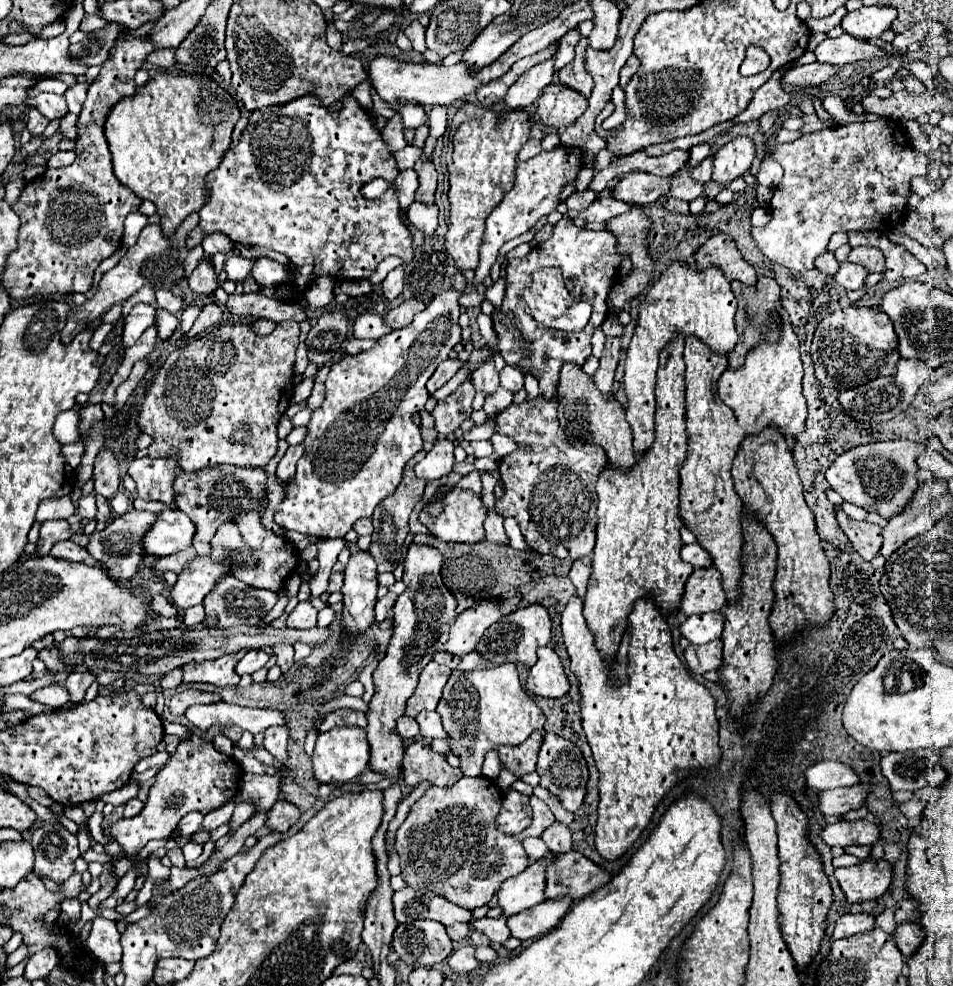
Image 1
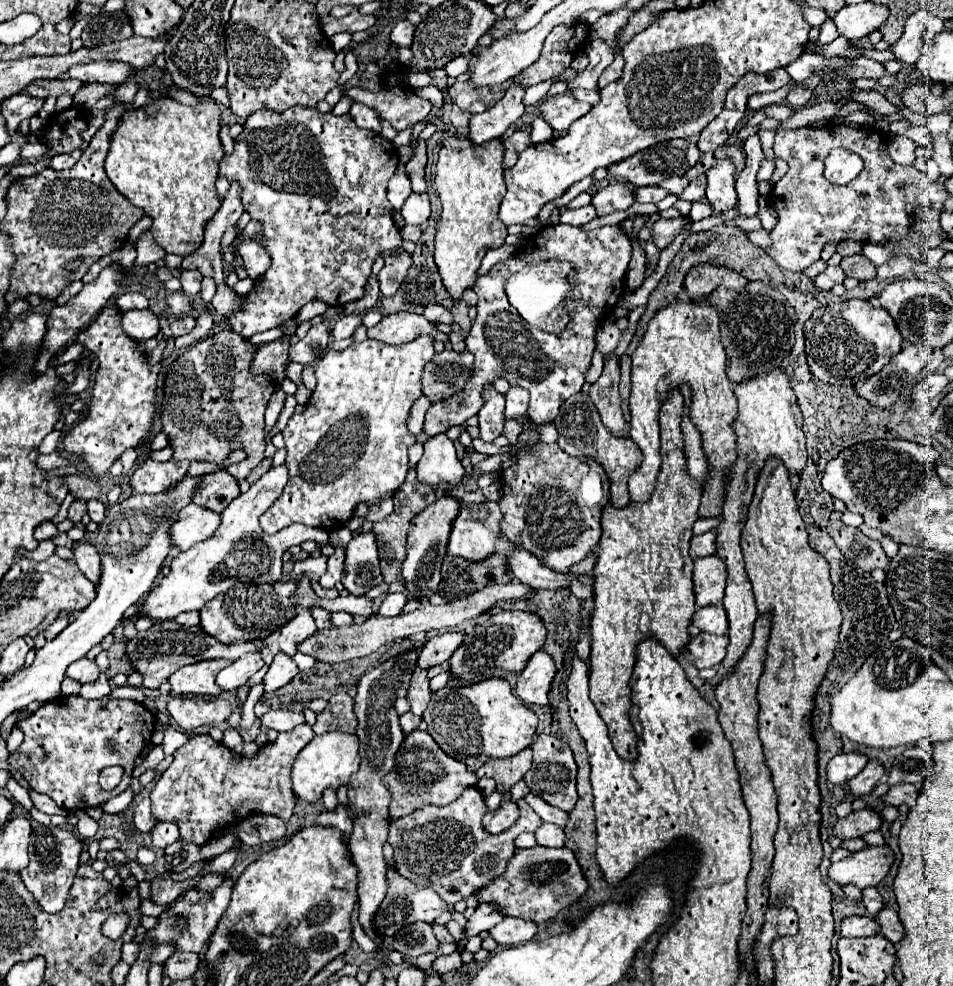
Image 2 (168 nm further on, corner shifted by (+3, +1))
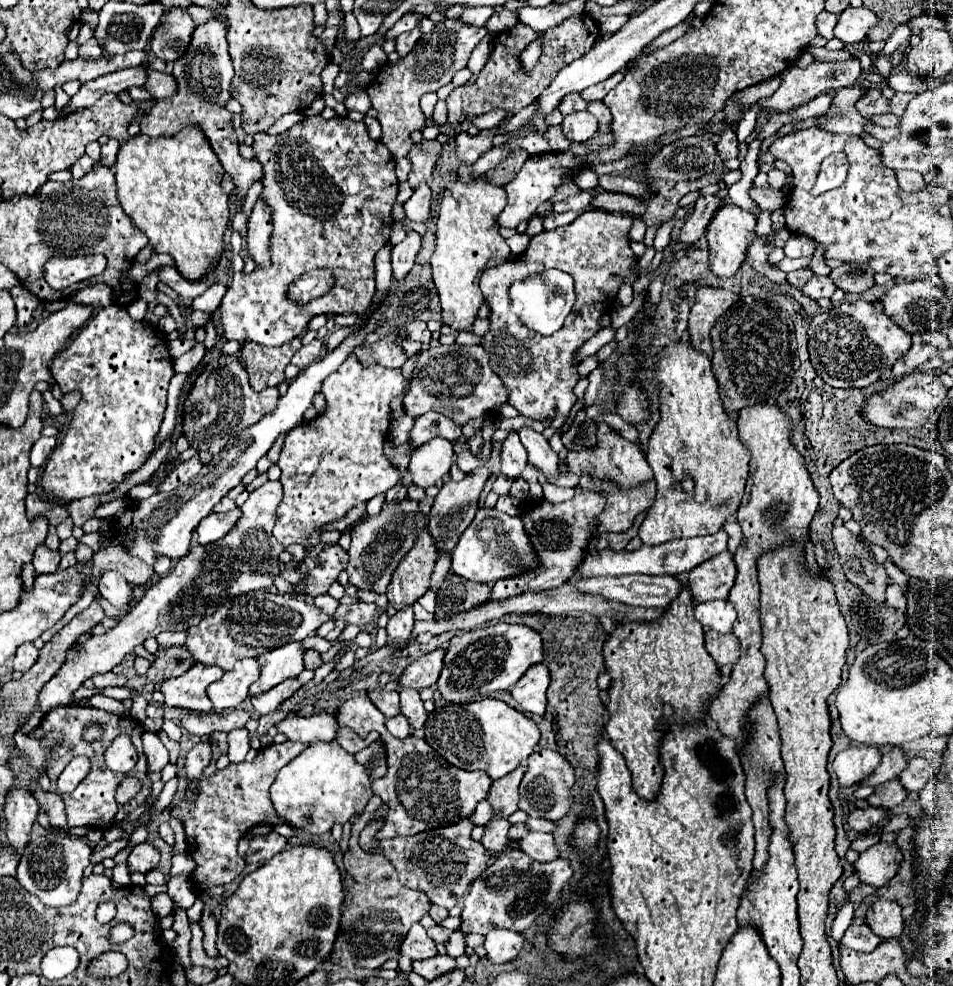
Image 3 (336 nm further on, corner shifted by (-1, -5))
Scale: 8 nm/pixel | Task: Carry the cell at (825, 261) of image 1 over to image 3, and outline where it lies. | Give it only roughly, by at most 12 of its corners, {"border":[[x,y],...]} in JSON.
{"border":[[808,270],[790,272],[788,282],[796,288],[802,286],[814,276]]}

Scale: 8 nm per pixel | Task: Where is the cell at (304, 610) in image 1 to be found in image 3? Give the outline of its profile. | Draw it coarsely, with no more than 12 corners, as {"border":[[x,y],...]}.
{"border":[[302,642],[260,654],[260,694],[304,670]]}

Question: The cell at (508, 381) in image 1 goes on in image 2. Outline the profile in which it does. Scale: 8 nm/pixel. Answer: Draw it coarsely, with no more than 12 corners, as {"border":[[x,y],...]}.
{"border":[[510,388],[506,418],[528,418],[528,392]]}

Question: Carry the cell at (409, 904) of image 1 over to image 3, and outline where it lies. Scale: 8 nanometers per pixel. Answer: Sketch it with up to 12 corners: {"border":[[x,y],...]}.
{"border":[[364,812],[344,854],[346,900],[332,958],[380,968],[398,958],[432,902],[388,858],[364,852]]}

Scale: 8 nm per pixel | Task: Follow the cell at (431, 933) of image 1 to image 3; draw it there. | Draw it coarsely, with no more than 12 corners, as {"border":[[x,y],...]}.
{"border":[[416,922],[402,942],[400,954],[412,960],[434,958],[436,944]]}

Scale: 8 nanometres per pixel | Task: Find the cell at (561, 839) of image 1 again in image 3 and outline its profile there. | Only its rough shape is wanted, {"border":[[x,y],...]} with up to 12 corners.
{"border":[[530,832],[520,840],[522,852],[538,862],[558,858],[554,836]]}

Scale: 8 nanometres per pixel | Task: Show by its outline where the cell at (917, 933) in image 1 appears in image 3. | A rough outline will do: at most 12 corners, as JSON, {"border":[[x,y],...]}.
{"border":[[878,900],[866,924],[884,940],[900,938],[902,908]]}

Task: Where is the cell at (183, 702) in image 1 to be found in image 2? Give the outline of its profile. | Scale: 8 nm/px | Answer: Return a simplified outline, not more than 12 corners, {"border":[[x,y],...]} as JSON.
{"border":[[174,696],[168,712],[184,732],[228,720],[224,698]]}

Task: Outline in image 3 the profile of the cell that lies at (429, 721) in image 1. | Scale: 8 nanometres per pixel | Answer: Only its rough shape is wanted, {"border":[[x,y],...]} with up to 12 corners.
{"border":[[402,714],[388,718],[386,728],[396,738],[412,734],[410,722]]}

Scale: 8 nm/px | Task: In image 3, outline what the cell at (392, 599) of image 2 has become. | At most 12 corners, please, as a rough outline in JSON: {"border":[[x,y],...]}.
{"border":[[412,606],[390,616],[388,644],[408,646],[414,624]]}

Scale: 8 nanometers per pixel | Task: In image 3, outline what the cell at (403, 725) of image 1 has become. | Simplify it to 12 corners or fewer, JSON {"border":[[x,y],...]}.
{"border":[[392,682],[368,692],[368,698],[386,716],[400,714],[398,688]]}

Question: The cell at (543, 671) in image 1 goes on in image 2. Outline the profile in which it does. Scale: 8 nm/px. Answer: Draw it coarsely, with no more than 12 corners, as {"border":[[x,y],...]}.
{"border":[[536,652],[518,674],[524,704],[548,704],[554,660]]}

